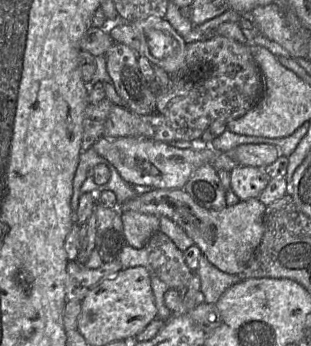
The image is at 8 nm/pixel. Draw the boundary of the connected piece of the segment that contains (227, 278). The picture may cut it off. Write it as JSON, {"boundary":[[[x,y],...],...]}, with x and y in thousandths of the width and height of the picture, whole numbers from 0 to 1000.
{"boundary":[[[653,734],[630,789],[643,803],[643,838],[662,876],[691,879],[736,829],[778,812],[768,795],[704,780]]]}

